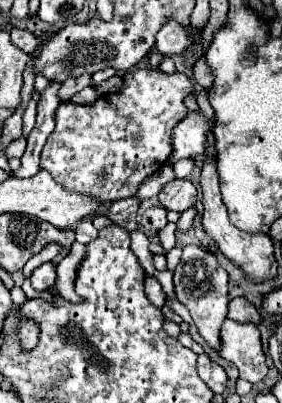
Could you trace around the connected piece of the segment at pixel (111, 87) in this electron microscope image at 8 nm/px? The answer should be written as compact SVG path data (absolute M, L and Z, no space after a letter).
M113 76L113 78L105 80L103 84L99 84L99 86L95 86L95 88L97 88L97 92L101 92L103 96L107 96L107 94L119 92L123 86L125 86L125 80L123 80L121 76Z

